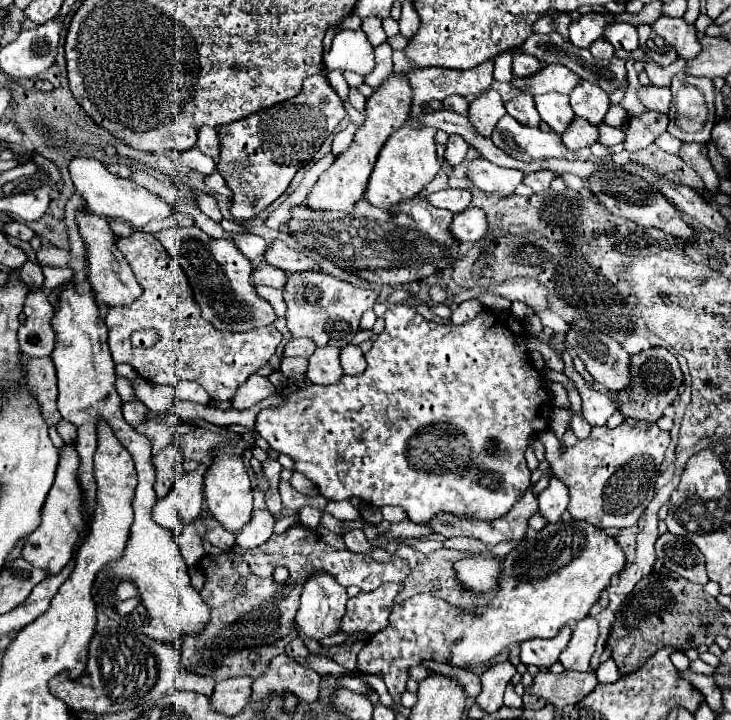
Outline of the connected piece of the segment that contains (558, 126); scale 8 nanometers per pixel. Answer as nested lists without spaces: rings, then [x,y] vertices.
[[[543,93],[535,95],[535,107],[541,115],[541,119],[555,131],[563,133],[567,129],[567,123],[575,117],[569,105],[569,97],[561,93]]]

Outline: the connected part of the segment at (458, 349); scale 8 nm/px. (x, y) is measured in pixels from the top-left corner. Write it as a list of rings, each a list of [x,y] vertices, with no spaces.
[[[399,303],[395,307],[389,307],[385,311],[385,329],[383,333],[373,341],[373,347],[369,353],[365,353],[367,369],[359,375],[343,375],[339,383],[335,385],[311,385],[299,391],[291,391],[287,401],[263,409],[257,415],[255,431],[277,451],[285,453],[293,459],[295,471],[303,473],[325,499],[341,501],[349,497],[359,497],[369,505],[399,505],[405,509],[409,519],[413,523],[427,523],[435,513],[449,511],[455,515],[475,517],[475,519],[499,519],[503,517],[529,489],[531,485],[531,471],[525,463],[525,449],[529,445],[531,435],[537,435],[539,431],[545,431],[549,425],[549,411],[551,401],[549,395],[539,395],[539,373],[535,371],[529,353],[527,353],[527,333],[523,329],[523,321],[517,319],[513,313],[495,313],[495,311],[483,311],[473,321],[467,321],[465,325],[439,325],[433,321],[427,321],[423,315],[415,311],[409,303]]]

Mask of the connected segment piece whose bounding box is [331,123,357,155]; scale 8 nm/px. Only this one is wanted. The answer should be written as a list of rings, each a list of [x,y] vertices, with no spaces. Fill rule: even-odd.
[[[351,123],[349,127],[345,127],[343,131],[339,131],[339,133],[335,135],[335,139],[333,139],[331,153],[333,153],[333,155],[339,155],[339,153],[343,153],[343,151],[345,151],[345,149],[351,145],[355,131],[357,131],[357,127],[355,127],[353,123]]]

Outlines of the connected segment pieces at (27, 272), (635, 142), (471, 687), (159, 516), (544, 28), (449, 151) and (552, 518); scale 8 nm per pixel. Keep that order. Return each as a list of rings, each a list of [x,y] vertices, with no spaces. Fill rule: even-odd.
[[[27,261],[27,263],[21,267],[21,277],[23,277],[23,281],[25,281],[31,289],[43,287],[43,273],[41,273],[41,267],[39,267],[37,263]]]
[[[643,111],[641,115],[633,117],[629,121],[627,137],[625,137],[625,149],[627,151],[639,151],[651,145],[661,133],[667,131],[669,117],[659,111]]]
[[[423,663],[423,665],[431,671],[435,671],[435,673],[445,673],[445,675],[459,679],[459,683],[463,685],[463,689],[467,691],[470,698],[475,699],[481,693],[479,677],[473,671],[467,671],[463,667],[455,667],[455,665],[449,665],[449,663]]]
[[[201,463],[195,471],[179,475],[169,495],[155,503],[153,519],[159,525],[175,529],[175,521],[185,525],[199,515],[203,503],[203,475],[207,467],[209,463]]]
[[[547,15],[547,17],[541,17],[541,19],[537,19],[533,25],[533,33],[539,34],[547,34],[549,31],[556,31],[554,21],[551,15]]]
[[[449,135],[449,141],[447,141],[447,149],[445,149],[443,159],[451,167],[455,167],[455,165],[459,165],[465,159],[467,149],[469,149],[469,145],[467,145],[467,141],[461,135]]]
[[[551,475],[547,489],[537,495],[537,501],[539,501],[539,511],[543,513],[543,517],[547,517],[549,523],[557,523],[569,503],[569,491],[565,483],[559,481],[559,477]]]

